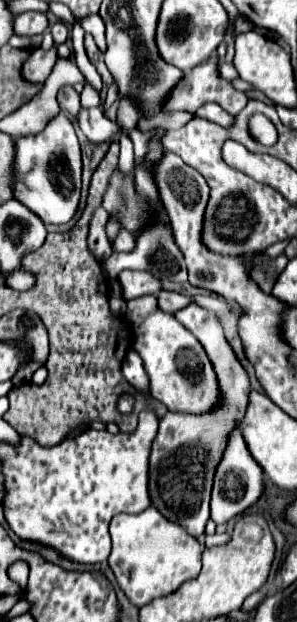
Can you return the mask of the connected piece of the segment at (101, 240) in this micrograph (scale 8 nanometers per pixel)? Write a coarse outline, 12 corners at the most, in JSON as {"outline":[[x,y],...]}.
{"outline":[[98,208],[90,220],[88,248],[104,260],[112,254],[106,236],[110,214]]}

